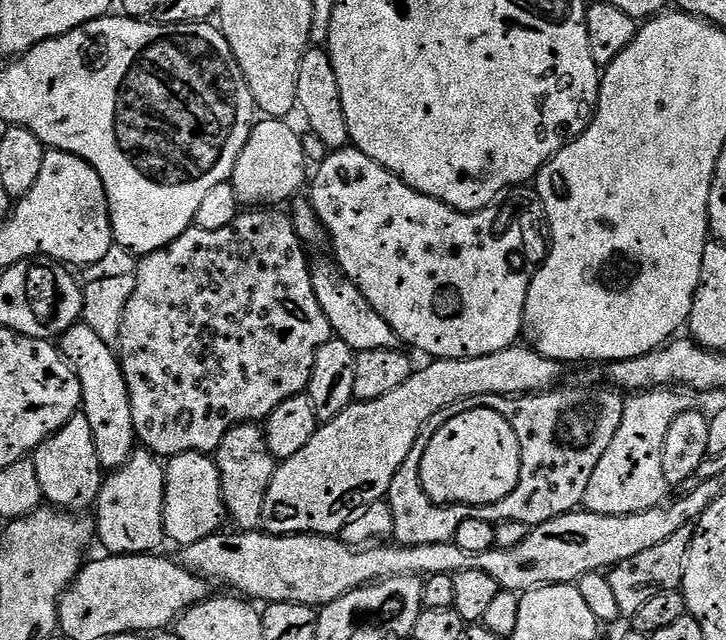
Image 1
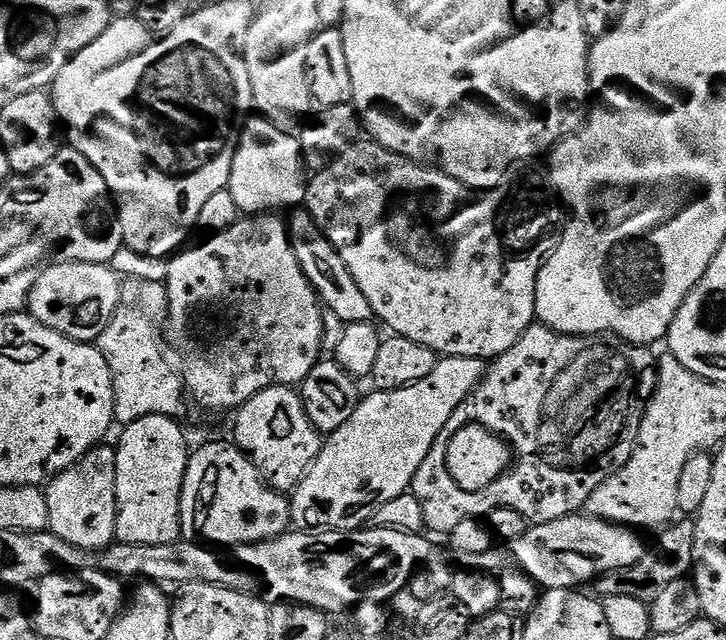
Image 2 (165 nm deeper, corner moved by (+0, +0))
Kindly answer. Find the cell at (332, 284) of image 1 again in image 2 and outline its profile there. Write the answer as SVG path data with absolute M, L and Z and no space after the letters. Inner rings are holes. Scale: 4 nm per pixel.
M306 210L293 211L291 216L292 220L287 221L288 236L292 239L298 266L302 266L321 305L329 313L332 311L340 319L341 325L371 321L373 319L372 307L370 302L366 302L366 294L358 290L358 282L350 278L350 270L346 270L346 262L342 262L342 258L334 250L332 243L324 237L323 230L316 225L314 218Z

